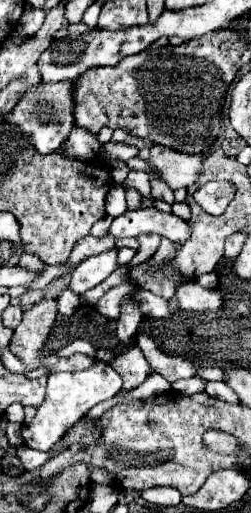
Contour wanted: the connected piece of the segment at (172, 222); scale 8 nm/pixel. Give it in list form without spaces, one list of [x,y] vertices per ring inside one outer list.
[[[152,206],[137,209],[137,211],[125,211],[121,217],[117,217],[111,223],[109,233],[115,239],[159,233],[161,237],[167,237],[169,241],[185,241],[185,237],[189,237],[189,227],[177,215],[163,213]]]

